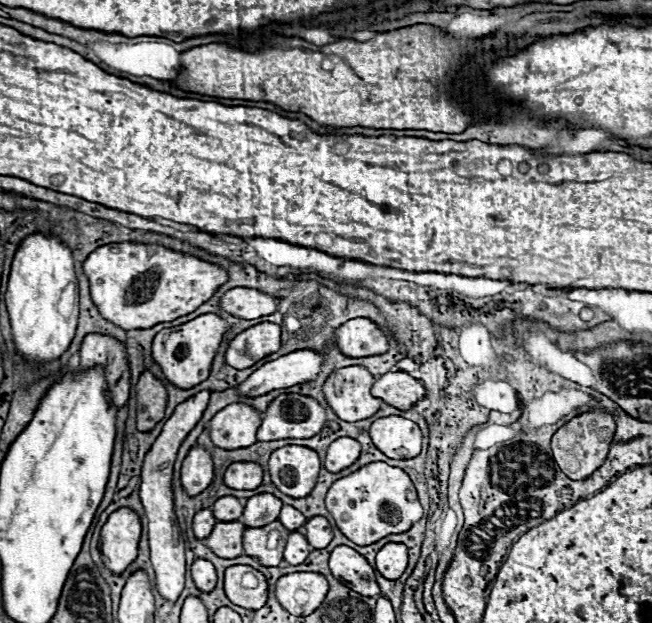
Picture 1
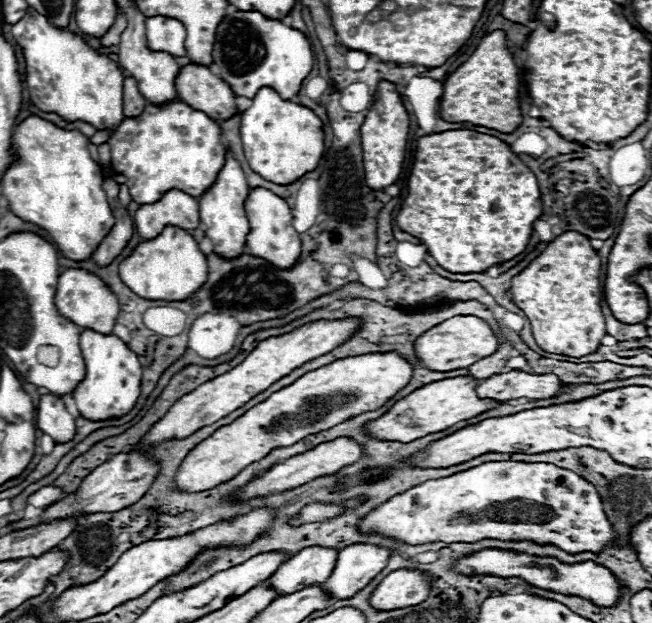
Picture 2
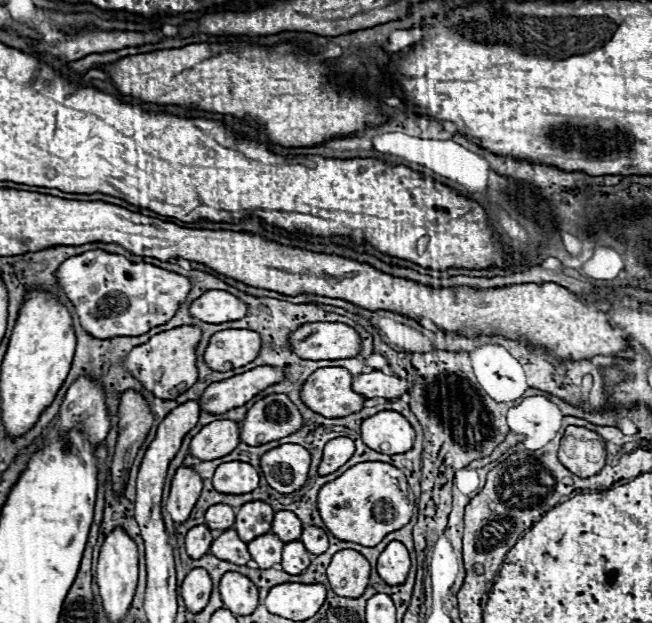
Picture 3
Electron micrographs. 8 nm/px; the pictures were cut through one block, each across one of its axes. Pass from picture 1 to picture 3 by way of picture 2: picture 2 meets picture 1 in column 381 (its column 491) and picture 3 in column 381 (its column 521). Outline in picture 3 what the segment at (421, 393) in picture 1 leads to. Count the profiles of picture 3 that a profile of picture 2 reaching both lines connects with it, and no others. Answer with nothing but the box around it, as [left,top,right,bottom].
[352,370,412,400]

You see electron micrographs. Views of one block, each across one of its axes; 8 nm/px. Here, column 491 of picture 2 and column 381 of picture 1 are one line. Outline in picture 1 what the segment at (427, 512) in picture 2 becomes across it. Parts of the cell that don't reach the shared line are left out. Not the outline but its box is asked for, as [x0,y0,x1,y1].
[326,462,422,546]

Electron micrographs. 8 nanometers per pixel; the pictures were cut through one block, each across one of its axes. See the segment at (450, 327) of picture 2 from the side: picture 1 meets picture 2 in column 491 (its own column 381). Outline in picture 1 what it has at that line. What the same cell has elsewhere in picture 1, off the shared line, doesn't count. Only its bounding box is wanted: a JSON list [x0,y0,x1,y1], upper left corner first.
[336,318,388,358]

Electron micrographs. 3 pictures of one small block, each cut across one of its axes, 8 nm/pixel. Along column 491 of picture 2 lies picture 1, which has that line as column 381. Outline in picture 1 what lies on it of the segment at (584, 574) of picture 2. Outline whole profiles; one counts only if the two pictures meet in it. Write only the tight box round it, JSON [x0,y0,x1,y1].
[376,542,408,580]

